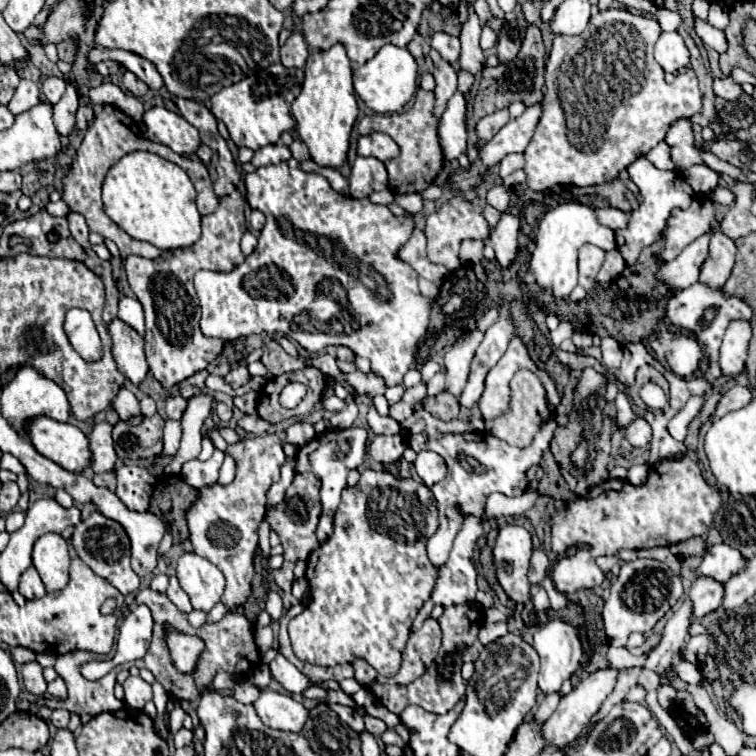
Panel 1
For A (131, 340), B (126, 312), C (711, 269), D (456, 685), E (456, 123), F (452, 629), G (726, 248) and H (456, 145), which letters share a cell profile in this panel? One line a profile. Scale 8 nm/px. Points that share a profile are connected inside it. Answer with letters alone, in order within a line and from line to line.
A
B
C G
D F
E H

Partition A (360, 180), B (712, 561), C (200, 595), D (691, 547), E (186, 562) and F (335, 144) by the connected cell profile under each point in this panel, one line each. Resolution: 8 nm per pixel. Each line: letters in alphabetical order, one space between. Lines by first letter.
A
B
C E
D
F

